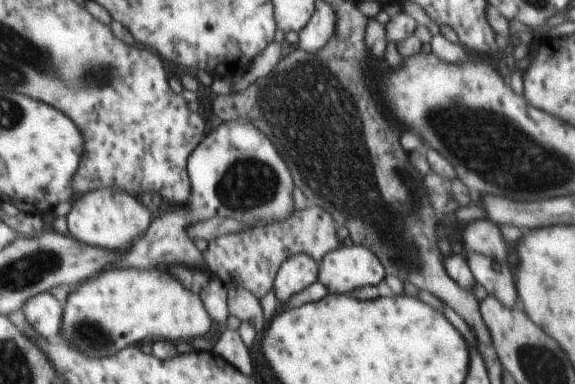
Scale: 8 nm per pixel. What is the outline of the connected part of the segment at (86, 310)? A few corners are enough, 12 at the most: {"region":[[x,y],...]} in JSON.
{"region":[[167,269],[71,288],[59,339],[113,357],[141,337],[203,337],[199,295]]}

